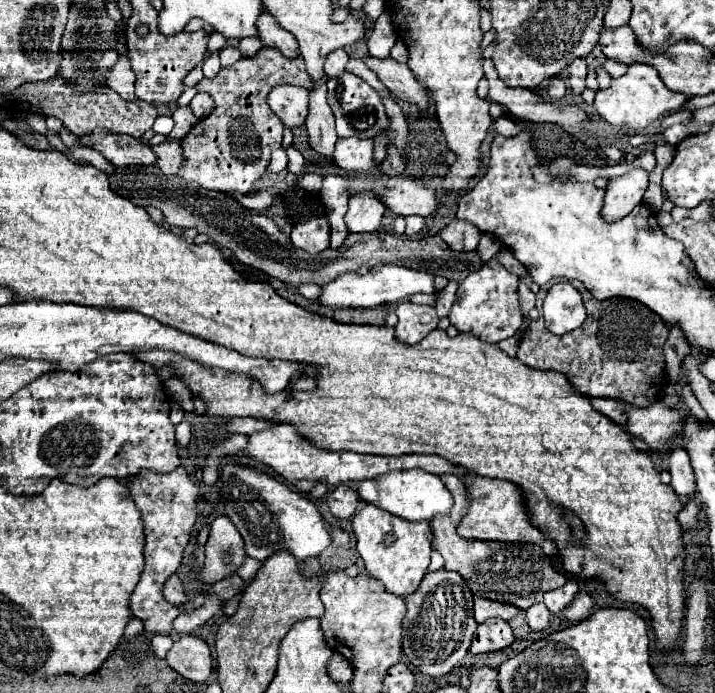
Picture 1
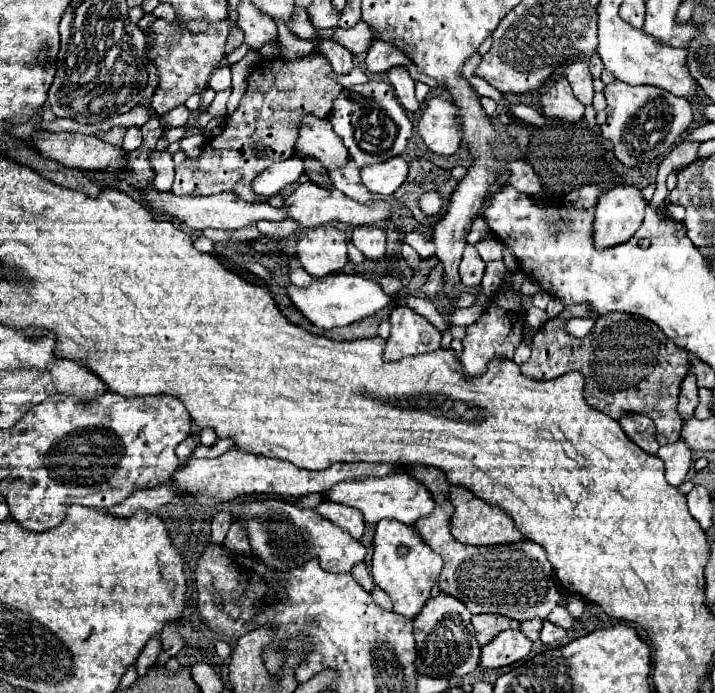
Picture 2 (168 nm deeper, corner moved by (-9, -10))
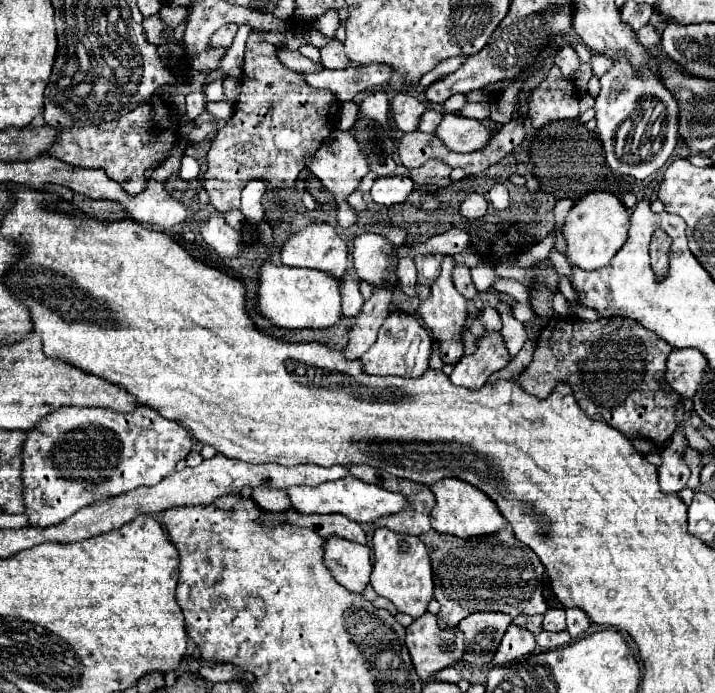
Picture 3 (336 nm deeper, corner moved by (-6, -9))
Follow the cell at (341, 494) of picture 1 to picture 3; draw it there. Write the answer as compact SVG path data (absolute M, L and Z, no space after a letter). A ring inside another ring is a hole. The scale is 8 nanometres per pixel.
M289 509L281 515L285 515L289 523L295 523L299 527L309 527L323 539L335 535L335 537L349 539L359 545L367 545L367 537L365 537L361 525L343 517L343 515L299 515L293 509Z

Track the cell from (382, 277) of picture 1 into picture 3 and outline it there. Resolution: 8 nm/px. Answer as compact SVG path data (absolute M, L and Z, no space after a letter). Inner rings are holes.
M263 261L257 273L257 307L255 311L269 319L271 325L283 329L323 329L335 325L341 313L341 295L339 295L339 279L313 269L295 269L285 265L273 265L271 261Z

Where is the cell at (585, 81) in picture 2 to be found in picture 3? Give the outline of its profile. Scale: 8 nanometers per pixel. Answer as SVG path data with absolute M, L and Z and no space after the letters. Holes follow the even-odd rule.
M565 45L563 49L557 51L557 55L555 55L555 63L559 65L559 69L563 71L563 75L565 75L567 79L575 79L575 77L577 77L579 57L577 57L577 53L573 51L571 45Z

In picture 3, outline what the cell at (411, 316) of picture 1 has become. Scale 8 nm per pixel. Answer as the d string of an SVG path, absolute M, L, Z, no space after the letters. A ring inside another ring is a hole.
M391 313L383 327L379 329L377 341L361 357L363 371L367 375L399 375L399 377L419 377L427 371L433 339L429 331L419 323L415 315L409 313Z

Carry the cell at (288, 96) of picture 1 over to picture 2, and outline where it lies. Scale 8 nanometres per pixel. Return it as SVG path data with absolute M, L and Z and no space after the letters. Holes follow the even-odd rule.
M302 116L296 152L300 158L318 158L324 164L324 168L342 166L348 160L348 150L332 130L330 120L318 116Z

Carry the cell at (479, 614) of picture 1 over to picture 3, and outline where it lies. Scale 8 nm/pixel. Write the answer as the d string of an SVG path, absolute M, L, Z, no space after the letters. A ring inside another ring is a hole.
M473 613L465 617L457 627L465 635L465 663L487 665L491 663L507 627L511 615L507 613Z

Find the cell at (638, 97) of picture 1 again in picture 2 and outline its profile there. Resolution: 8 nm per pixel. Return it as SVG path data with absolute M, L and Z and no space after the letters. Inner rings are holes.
M616 80L604 88L606 92L606 112L608 118L602 124L602 132L614 142L616 158L626 166L636 166L640 160L650 162L676 144L680 134L692 122L692 108L686 98L678 98L662 88L654 86L630 86Z

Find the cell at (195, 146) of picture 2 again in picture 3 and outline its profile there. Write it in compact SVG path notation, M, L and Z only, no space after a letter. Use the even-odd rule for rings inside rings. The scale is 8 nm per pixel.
M183 157L183 161L181 161L181 169L179 169L179 177L183 177L185 181L193 181L193 179L197 179L199 177L199 173L201 173L201 167L199 167L199 163L195 161L195 159L191 159L191 157Z

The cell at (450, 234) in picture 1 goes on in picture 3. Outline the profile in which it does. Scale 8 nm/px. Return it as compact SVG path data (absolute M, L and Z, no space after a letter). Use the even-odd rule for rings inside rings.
M457 265L453 269L453 283L455 283L455 289L465 297L465 299L473 299L477 295L477 289L471 281L471 273L469 273L469 267L465 265Z

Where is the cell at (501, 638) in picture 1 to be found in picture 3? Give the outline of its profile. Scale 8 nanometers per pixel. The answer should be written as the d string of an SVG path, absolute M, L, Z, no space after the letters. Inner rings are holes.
M509 625L495 657L493 657L493 663L495 665L509 665L513 663L515 659L523 657L523 655L529 655L537 649L537 643L535 643L535 635L523 627L517 627L517 625Z

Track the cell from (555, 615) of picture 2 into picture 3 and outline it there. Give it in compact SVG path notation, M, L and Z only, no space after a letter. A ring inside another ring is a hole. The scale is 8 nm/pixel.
M549 609L543 619L543 629L557 633L565 629L565 609Z

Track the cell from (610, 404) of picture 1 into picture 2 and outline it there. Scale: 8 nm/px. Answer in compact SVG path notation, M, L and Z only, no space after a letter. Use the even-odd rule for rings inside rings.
M626 414L618 422L624 428L626 436L634 444L638 444L648 454L656 454L656 450L658 450L656 428L654 428L654 422L648 420L648 416L642 416L642 414Z

